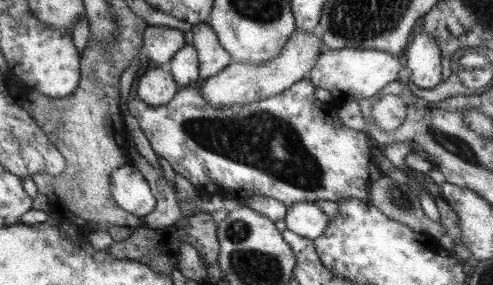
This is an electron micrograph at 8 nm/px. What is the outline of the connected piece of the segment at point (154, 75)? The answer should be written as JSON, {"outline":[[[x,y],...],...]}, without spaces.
{"outline":[[[166,66],[150,68],[140,77],[135,97],[150,106],[167,105],[180,87]]]}

